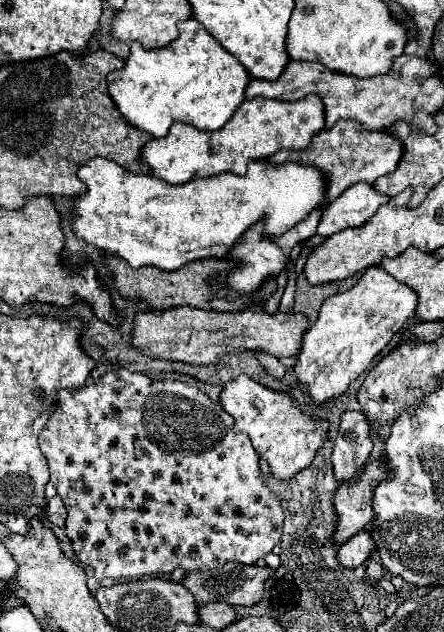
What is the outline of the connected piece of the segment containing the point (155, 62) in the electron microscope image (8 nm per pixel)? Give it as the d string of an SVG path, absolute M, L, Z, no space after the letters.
M180 22L180 36L158 50L144 50L140 42L130 44L130 56L124 68L106 76L108 94L120 114L134 126L154 138L164 136L174 122L186 122L200 130L222 128L238 104L244 100L244 88L250 74L196 22Z

